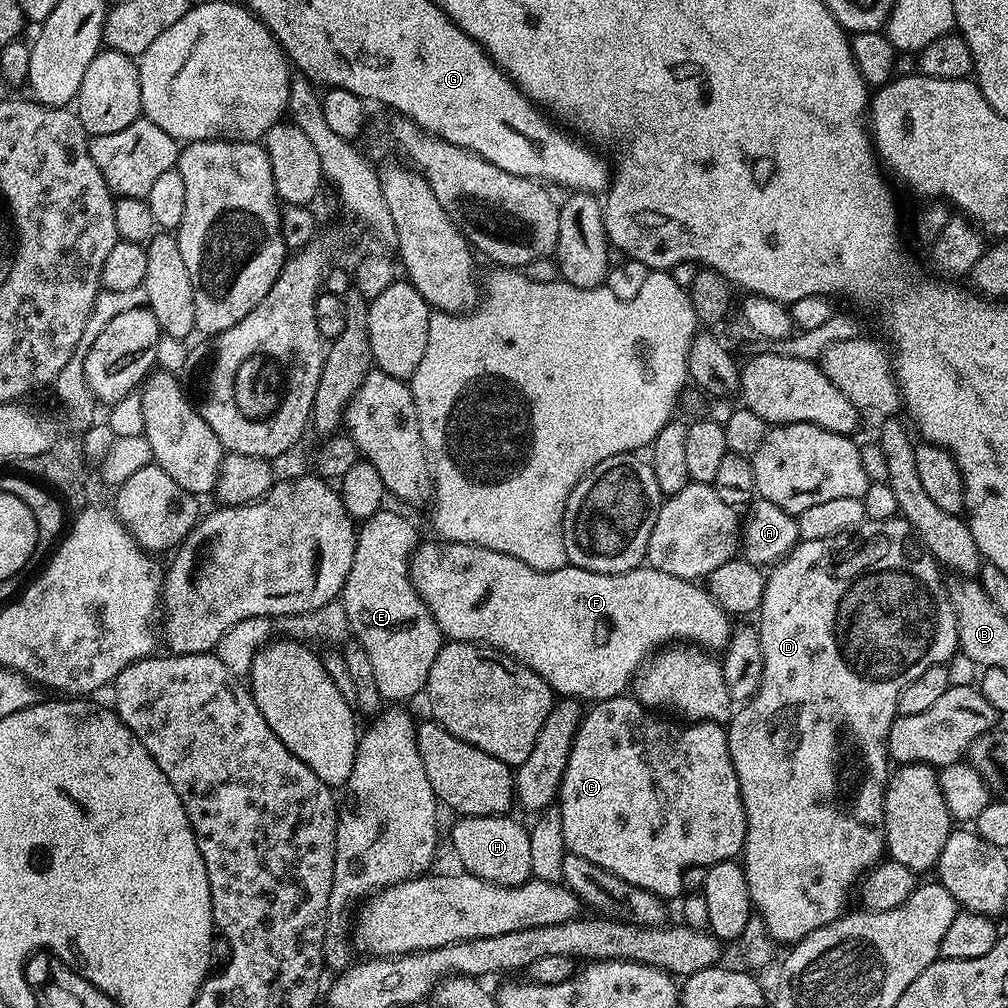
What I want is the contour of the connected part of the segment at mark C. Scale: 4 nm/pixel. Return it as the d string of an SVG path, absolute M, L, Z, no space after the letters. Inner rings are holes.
M631 695L615 696L609 700L598 700L591 705L592 708L583 713L580 729L572 743L572 753L566 766L564 781L560 787L558 803L562 814L562 834L564 847L573 856L590 858L598 866L602 866L610 874L622 878L628 884L638 886L647 892L661 898L668 896L679 897L684 892L682 874L685 868L703 864L711 866L720 864L724 860L731 860L744 851L746 838L746 810L742 806L738 774L734 770L734 762L730 758L728 734L724 724L714 724L711 720L699 722L673 722L660 714L653 714L644 705L638 703Z

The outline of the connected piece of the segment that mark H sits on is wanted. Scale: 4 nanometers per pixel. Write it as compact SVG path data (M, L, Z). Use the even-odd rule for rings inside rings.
M511 815L459 817L452 828L452 848L460 859L459 867L471 876L507 888L533 879L528 828L512 819Z

